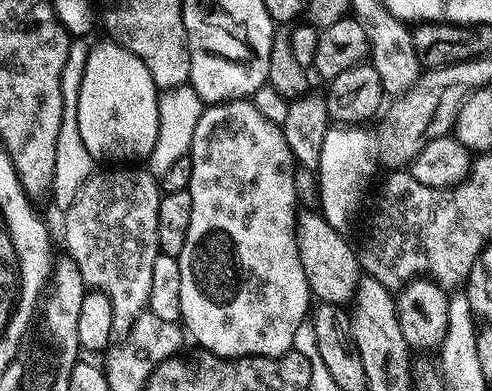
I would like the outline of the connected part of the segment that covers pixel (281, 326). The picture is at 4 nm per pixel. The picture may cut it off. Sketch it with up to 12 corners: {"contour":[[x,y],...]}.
{"contour":[[248,98],[195,125],[181,317],[284,355],[311,292],[295,160]]}

